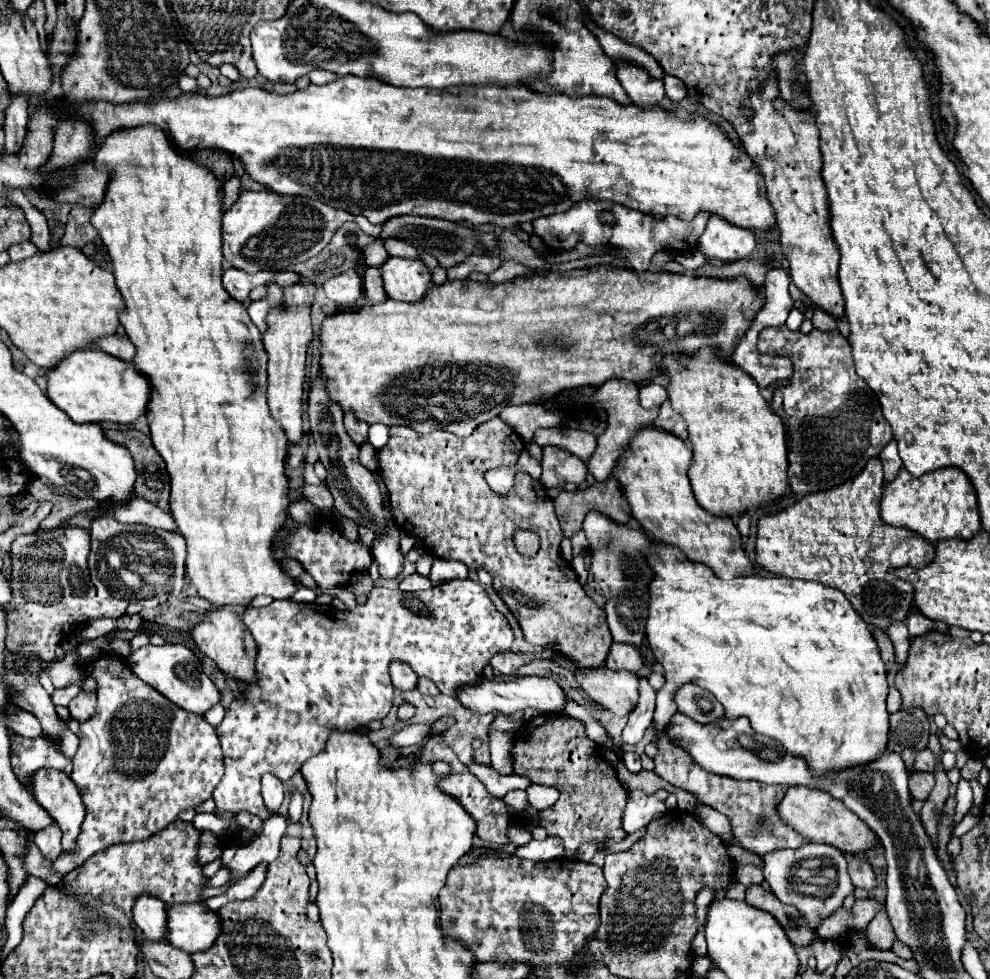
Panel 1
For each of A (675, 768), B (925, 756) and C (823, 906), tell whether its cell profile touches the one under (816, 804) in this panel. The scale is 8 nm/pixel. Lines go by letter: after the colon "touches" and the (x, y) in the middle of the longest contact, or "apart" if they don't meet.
A: touches (784, 822)
B: apart
C: touches (826, 844)

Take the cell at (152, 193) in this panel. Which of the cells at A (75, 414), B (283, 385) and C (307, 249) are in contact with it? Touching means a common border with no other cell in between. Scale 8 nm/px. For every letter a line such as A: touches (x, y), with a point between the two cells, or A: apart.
A: touches (149, 382)
B: touches (266, 392)
C: touches (222, 235)

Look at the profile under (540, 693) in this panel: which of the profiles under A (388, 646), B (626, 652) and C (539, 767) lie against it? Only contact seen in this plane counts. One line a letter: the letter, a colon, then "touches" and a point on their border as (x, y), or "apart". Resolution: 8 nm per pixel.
A: touches (468, 686)
B: apart
C: touches (551, 713)

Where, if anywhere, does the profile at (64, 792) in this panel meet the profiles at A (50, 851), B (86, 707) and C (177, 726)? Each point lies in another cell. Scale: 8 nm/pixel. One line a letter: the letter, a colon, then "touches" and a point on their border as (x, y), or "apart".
A: touches (61, 835)
B: apart
C: touches (84, 816)

